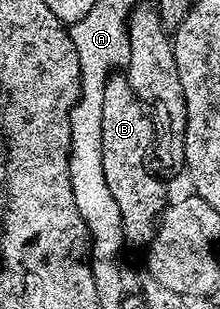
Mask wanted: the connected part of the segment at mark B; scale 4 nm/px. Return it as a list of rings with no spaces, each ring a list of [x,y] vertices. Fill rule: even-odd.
[[[112,73],[105,84],[105,105],[101,107],[101,168],[105,168],[109,192],[113,192],[113,200],[121,208],[123,237],[128,243],[136,242],[140,248],[154,238],[159,219],[169,205],[162,180],[147,171],[147,157],[152,157],[156,141],[156,123],[133,92],[126,73]]]

